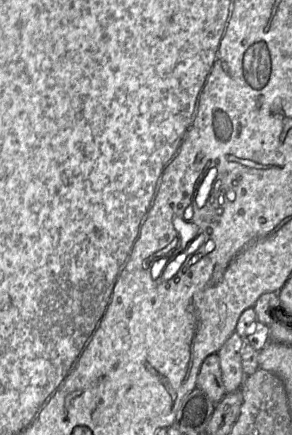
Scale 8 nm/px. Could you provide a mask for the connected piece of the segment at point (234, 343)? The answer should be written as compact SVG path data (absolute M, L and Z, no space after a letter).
M234 332L218 351L226 394L240 390L245 379L242 369L242 347L245 340Z

